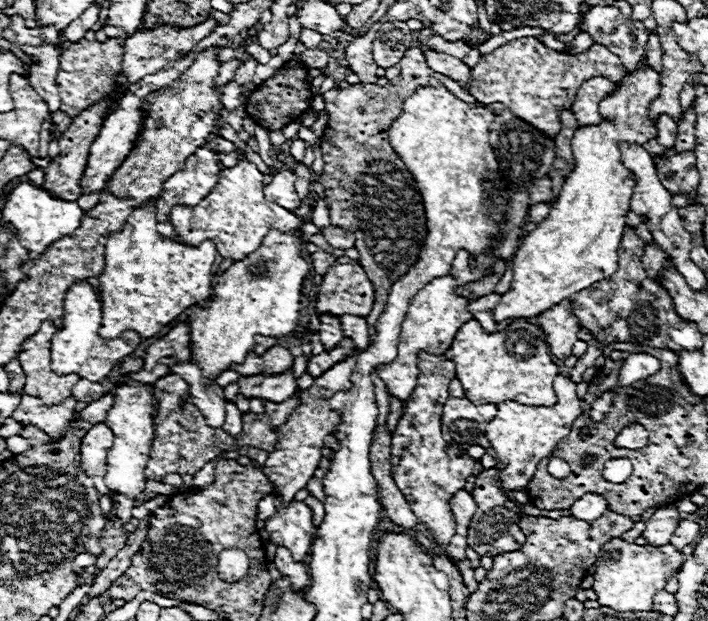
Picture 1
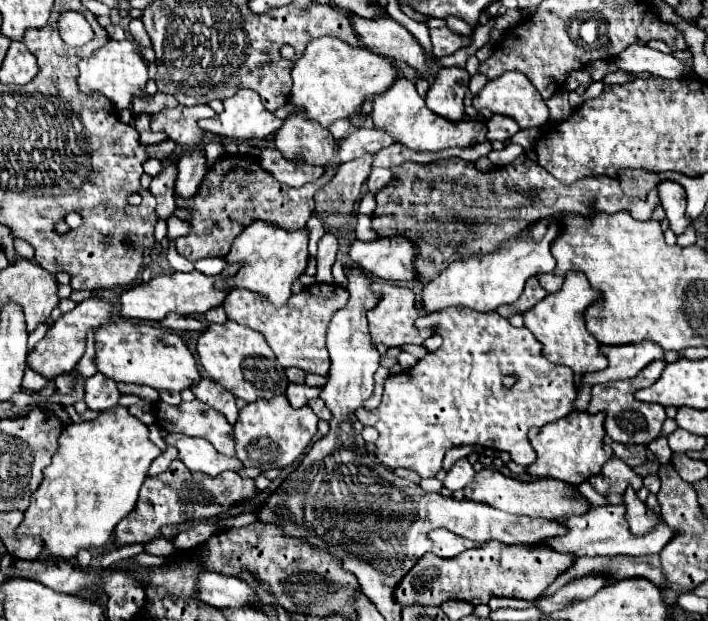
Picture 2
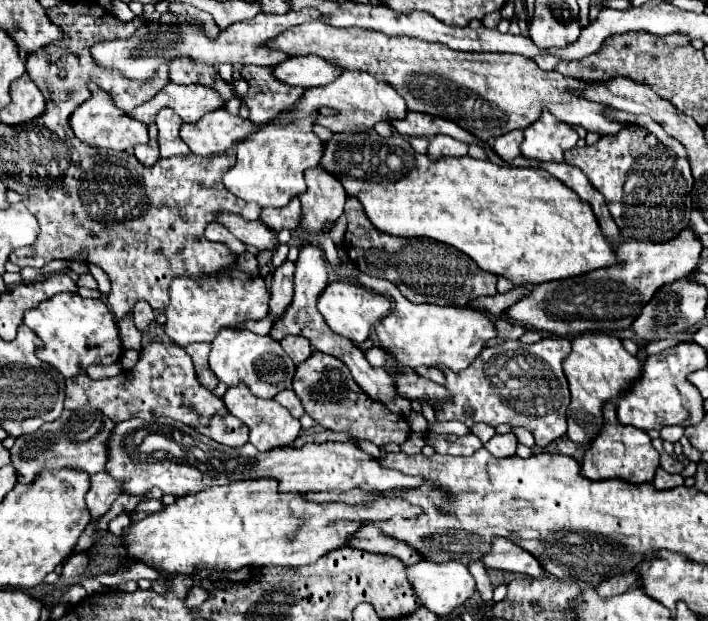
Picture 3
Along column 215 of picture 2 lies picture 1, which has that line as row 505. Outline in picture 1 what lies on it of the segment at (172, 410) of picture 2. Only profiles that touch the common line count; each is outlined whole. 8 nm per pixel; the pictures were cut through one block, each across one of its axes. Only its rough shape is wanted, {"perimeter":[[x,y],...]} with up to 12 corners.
{"perimeter":[[420,350],[392,430],[392,480],[438,546],[474,458],[440,432],[454,362]]}

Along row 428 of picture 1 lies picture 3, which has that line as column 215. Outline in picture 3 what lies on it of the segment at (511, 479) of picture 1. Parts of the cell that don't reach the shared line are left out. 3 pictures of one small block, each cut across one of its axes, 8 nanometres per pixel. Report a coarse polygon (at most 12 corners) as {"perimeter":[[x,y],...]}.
{"perimeter":[[256,478],[178,498],[126,530],[170,572],[304,566],[402,498],[310,502]]}

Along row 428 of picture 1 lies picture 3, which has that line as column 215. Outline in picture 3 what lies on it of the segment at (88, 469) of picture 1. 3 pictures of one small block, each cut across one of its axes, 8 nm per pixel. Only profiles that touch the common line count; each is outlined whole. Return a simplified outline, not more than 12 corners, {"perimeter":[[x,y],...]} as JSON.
{"perimeter":[[168,82],[150,102],[129,115],[152,124],[172,108],[184,122],[198,122],[224,106],[208,86]]}

